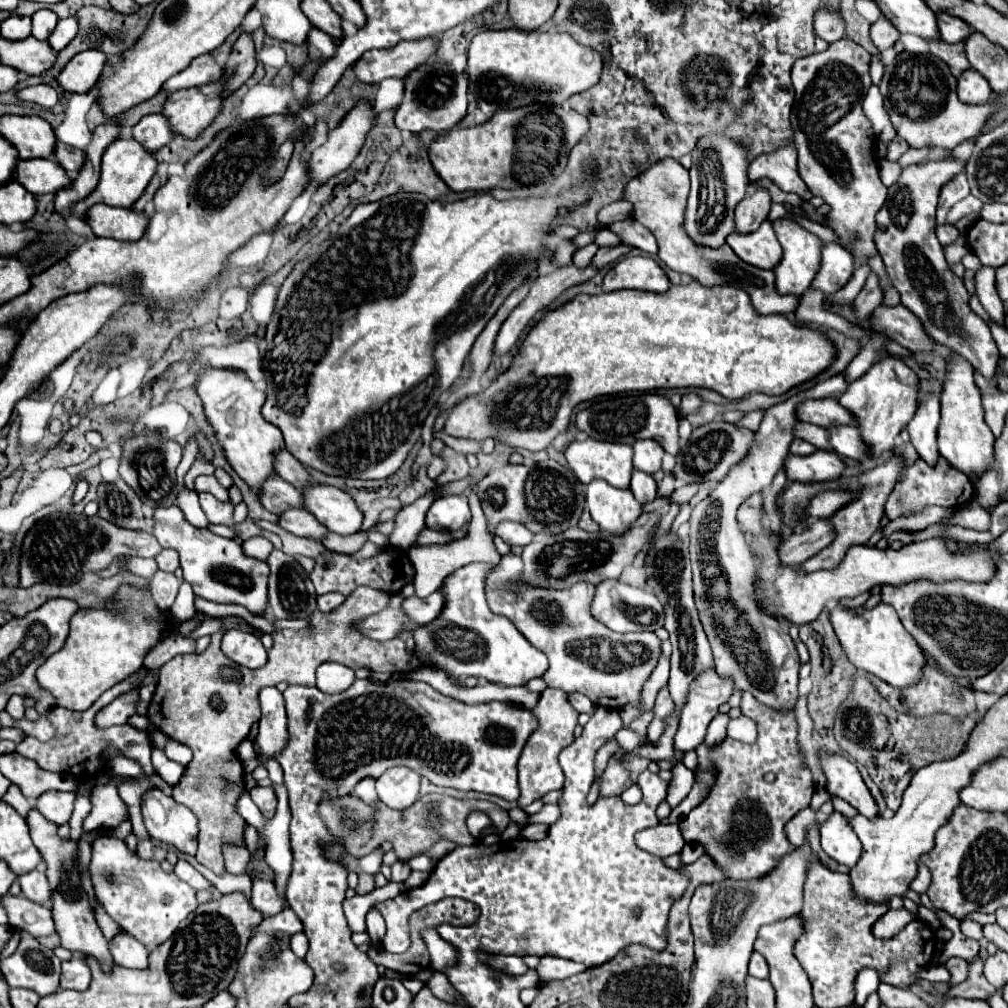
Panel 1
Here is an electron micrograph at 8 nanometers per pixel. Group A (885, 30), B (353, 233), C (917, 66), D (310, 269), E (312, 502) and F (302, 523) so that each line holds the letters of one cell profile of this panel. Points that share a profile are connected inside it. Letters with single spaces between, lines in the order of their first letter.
A
B D
C
E
F

